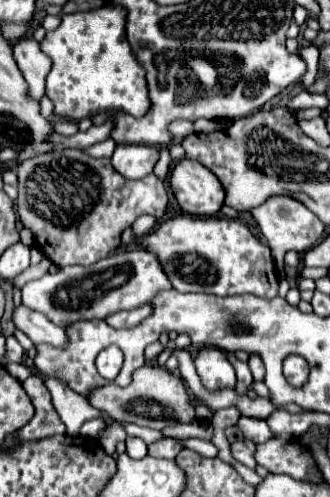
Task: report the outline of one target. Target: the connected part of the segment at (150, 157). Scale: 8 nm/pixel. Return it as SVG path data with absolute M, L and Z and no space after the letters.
M116 145L112 155L112 165L126 179L142 179L152 173L154 163L158 161L156 147L138 147L138 145Z

